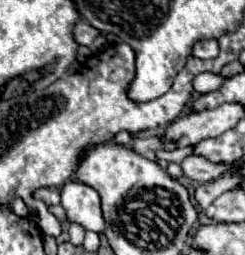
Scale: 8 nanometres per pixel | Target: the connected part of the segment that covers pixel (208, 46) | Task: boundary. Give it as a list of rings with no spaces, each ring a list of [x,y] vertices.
[[[201,40],[199,44],[195,44],[193,48],[193,56],[195,58],[201,58],[201,60],[211,60],[211,58],[217,58],[219,54],[219,46],[215,40]]]

